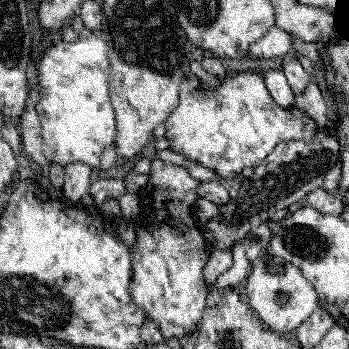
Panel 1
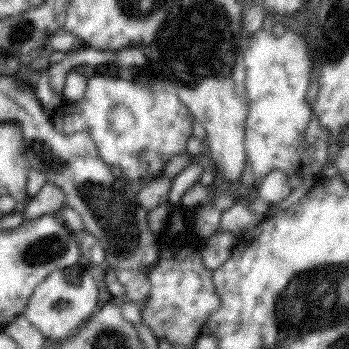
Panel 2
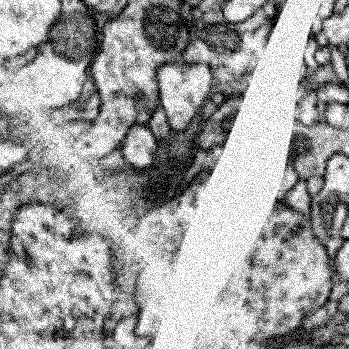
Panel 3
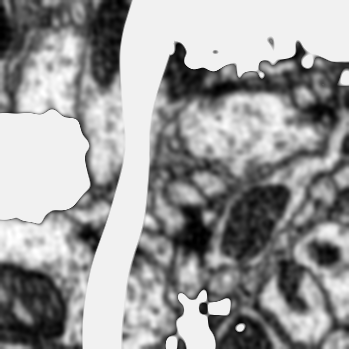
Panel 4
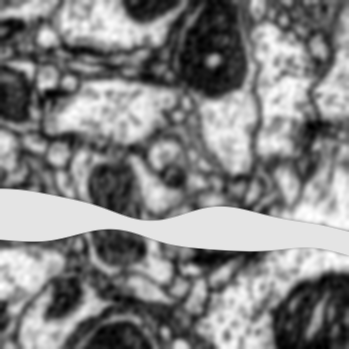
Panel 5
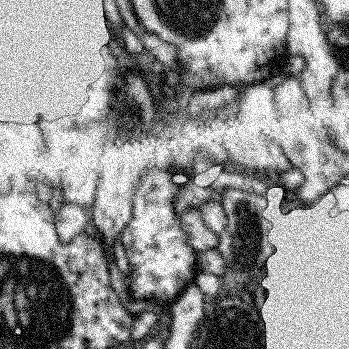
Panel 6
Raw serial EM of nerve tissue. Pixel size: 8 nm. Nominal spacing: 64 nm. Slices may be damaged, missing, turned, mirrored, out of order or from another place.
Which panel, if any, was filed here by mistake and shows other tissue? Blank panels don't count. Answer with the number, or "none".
3

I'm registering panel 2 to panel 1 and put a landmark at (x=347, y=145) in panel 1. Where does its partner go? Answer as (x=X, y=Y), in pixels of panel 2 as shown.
(x=19, y=140)

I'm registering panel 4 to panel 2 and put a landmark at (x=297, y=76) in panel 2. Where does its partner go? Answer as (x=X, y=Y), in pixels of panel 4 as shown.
(x=31, y=75)

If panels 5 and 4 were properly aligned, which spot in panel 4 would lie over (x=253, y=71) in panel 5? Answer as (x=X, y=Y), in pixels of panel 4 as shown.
(x=82, y=83)

